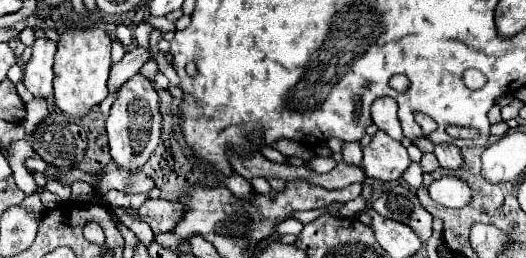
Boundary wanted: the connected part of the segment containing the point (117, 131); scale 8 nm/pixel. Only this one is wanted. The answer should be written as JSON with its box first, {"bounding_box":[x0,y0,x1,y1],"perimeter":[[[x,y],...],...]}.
{"bounding_box":[105,73,163,173],"perimeter":[[[141,73],[133,75],[127,83],[121,85],[119,95],[117,95],[115,103],[111,105],[111,113],[105,121],[113,163],[119,169],[129,171],[129,173],[139,171],[149,161],[149,155],[159,145],[161,125],[163,125],[163,119],[161,119],[161,113],[159,113],[157,91]]]}

